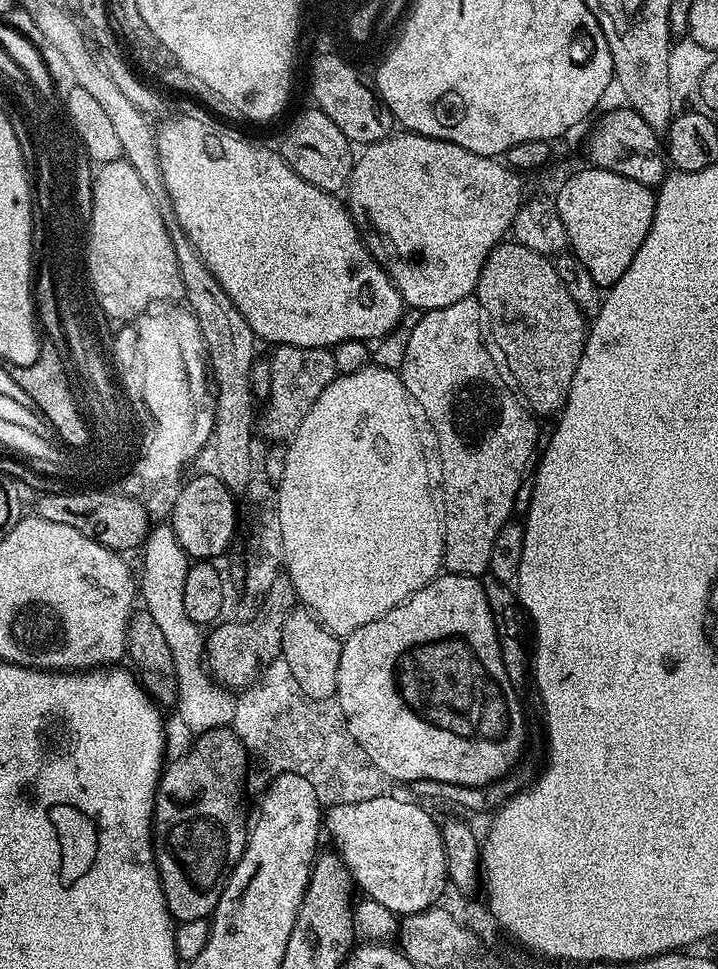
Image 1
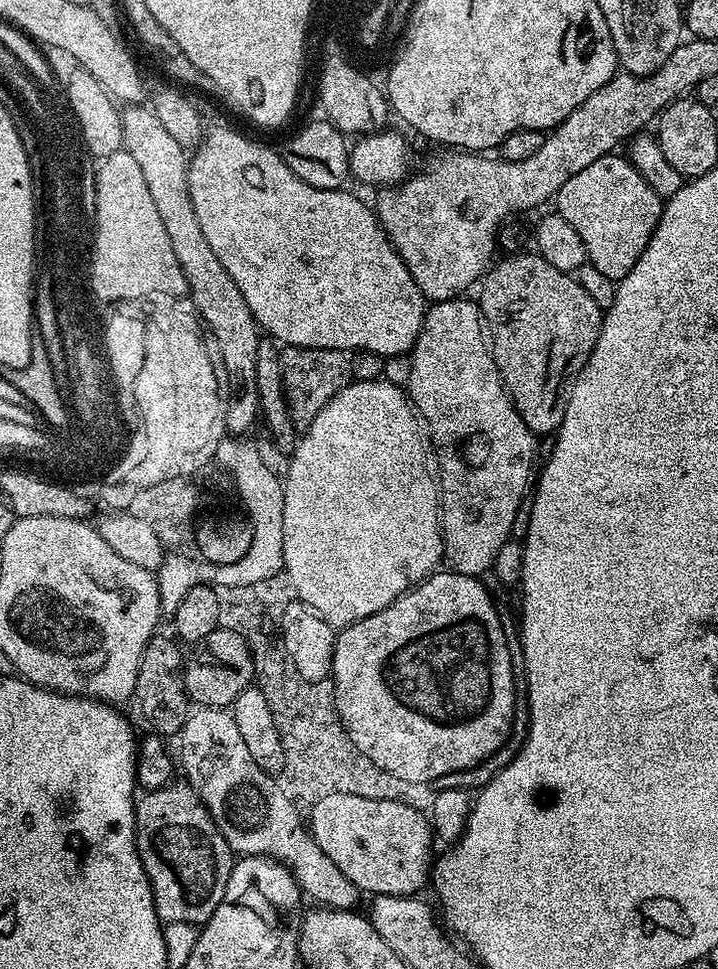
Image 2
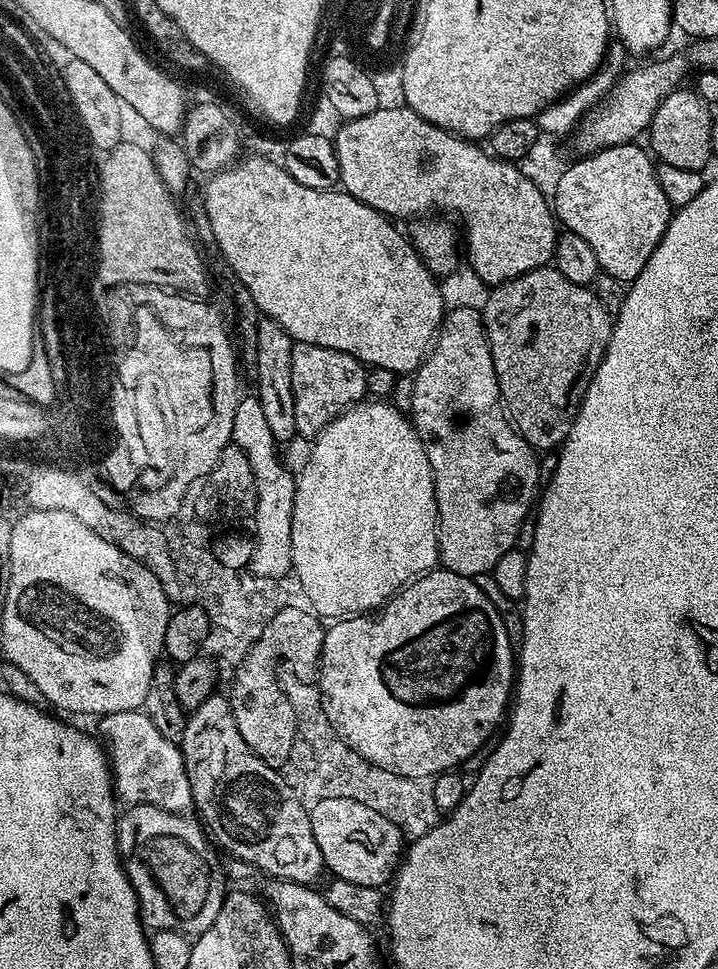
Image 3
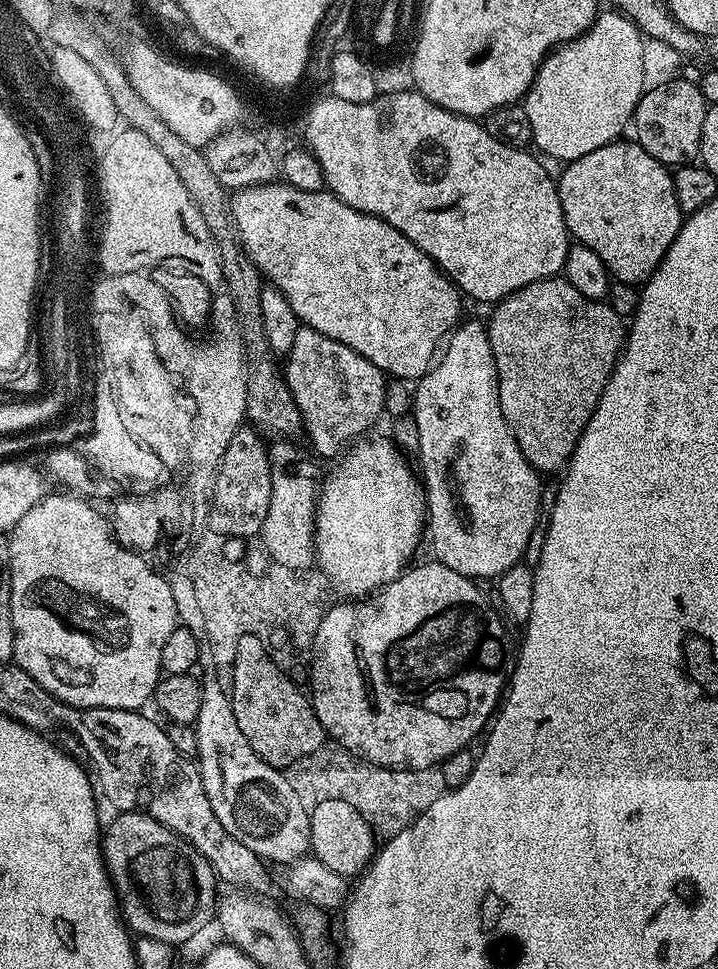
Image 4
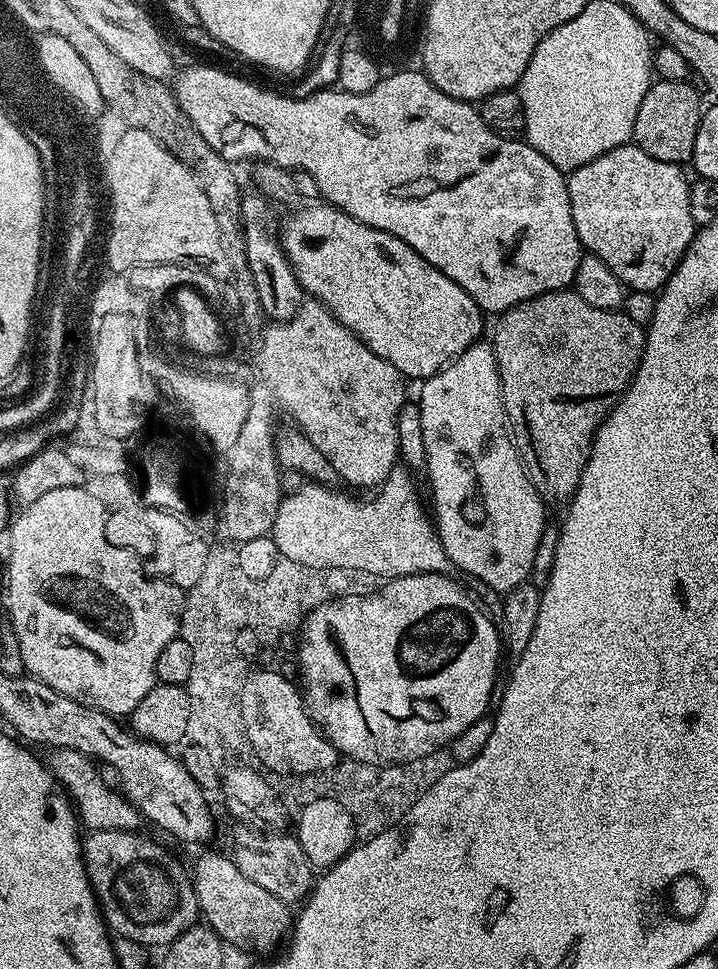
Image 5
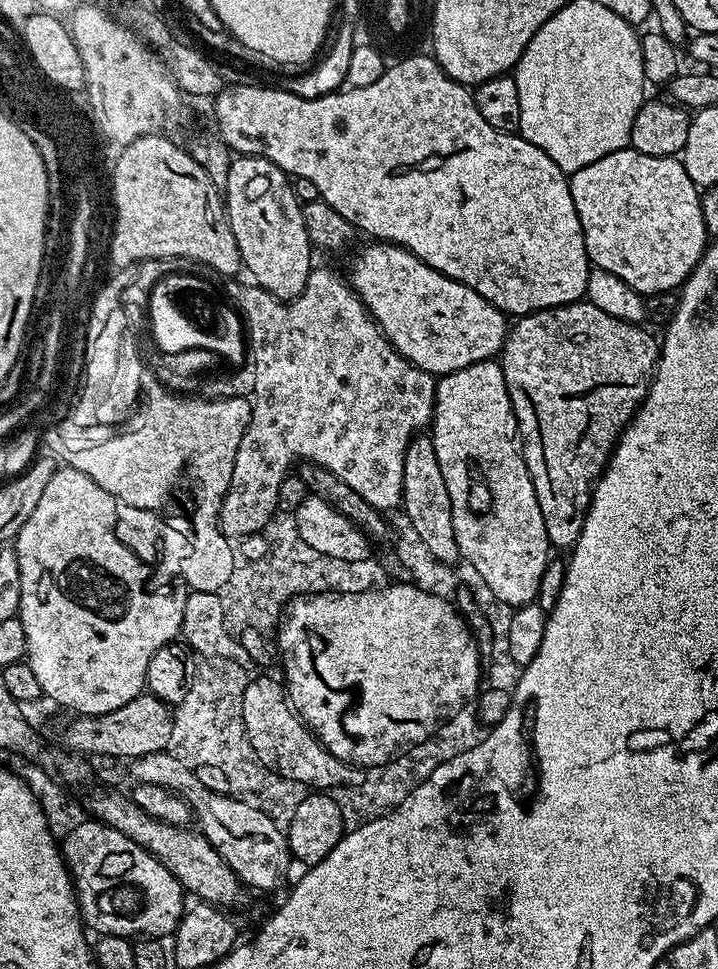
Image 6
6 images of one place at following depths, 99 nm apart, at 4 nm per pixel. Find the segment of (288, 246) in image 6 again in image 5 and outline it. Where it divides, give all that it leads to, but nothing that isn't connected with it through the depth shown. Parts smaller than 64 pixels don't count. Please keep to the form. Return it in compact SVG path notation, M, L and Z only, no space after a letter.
M245 195L242 206L247 265L250 266L251 276L258 287L258 296L262 301L265 317L277 323L284 323L297 314L306 298L306 293L280 244L282 228L281 225L276 225L277 209L263 195L255 195Z

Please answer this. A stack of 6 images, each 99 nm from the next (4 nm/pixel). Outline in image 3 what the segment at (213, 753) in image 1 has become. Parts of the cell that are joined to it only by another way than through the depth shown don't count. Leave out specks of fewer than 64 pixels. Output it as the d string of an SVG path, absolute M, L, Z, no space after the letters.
M133 804L125 807L119 813L118 823L116 825L116 847L120 850L120 858L124 866L124 873L128 875L130 886L134 886L134 894L136 901L140 907L140 919L148 930L174 930L175 932L183 932L185 934L199 934L207 930L212 925L214 918L218 918L218 910L222 906L226 895L226 887L224 888L224 880L226 881L226 872L220 868L220 856L217 845L210 839L209 833L206 831L205 825L199 819L193 818L191 815L182 812L167 812L161 808L155 808L149 804Z

